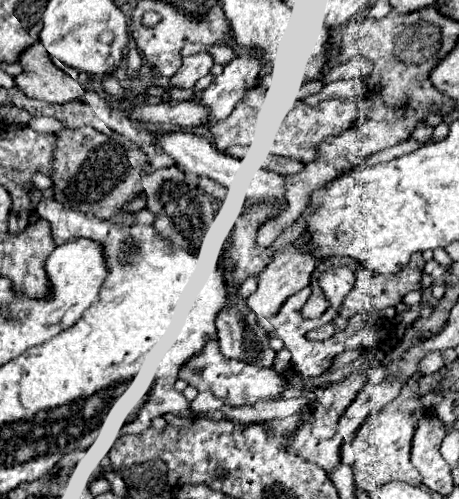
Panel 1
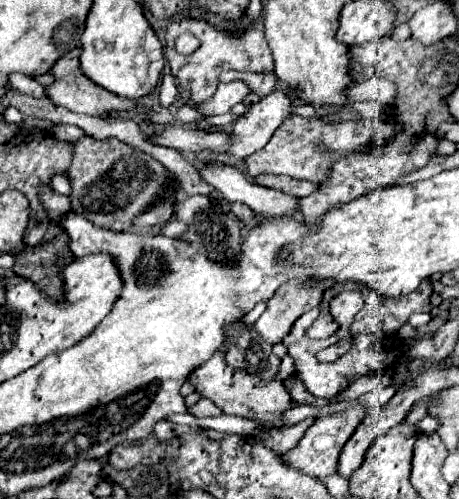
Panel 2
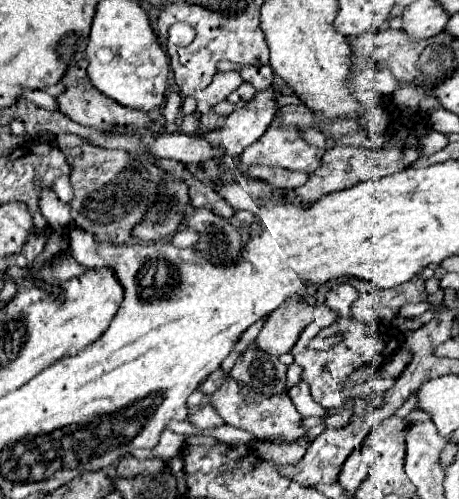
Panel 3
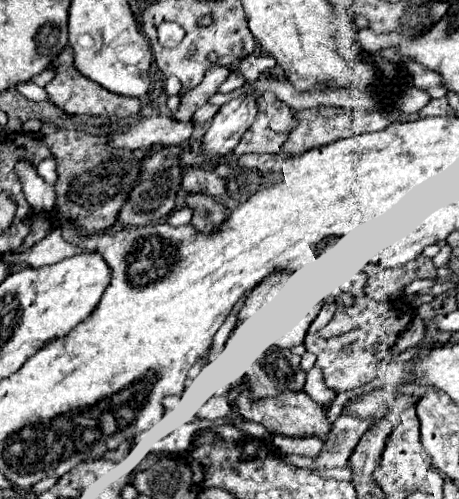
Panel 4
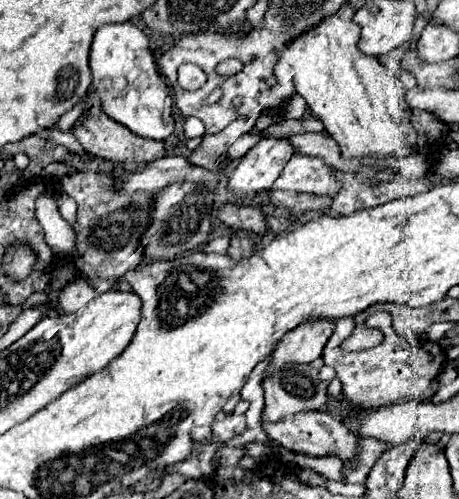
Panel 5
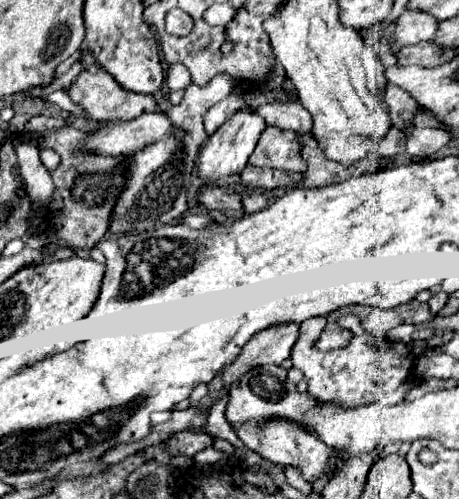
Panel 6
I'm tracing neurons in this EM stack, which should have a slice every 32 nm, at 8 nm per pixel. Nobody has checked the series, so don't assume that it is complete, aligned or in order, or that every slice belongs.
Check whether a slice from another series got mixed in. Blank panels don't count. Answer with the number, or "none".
none

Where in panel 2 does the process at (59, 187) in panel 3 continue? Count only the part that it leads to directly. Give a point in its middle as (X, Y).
(61, 185)

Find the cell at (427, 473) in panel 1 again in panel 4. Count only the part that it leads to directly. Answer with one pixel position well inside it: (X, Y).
(442, 423)

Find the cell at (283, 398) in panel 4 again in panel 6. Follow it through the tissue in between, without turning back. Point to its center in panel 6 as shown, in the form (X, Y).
(279, 441)

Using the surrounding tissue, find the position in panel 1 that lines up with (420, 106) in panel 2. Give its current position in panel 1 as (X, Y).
(400, 81)

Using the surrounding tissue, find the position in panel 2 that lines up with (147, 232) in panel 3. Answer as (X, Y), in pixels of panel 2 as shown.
(142, 222)

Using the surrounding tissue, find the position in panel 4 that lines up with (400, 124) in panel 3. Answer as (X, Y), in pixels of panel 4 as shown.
(382, 82)

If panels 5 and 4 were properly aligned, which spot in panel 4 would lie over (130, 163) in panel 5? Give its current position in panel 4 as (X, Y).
(109, 122)

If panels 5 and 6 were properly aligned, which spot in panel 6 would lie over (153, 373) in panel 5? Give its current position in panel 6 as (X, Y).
(120, 359)

